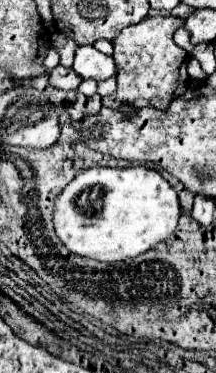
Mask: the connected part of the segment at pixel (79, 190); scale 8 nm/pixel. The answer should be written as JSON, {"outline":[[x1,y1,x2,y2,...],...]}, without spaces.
{"outline":[[91,167,81,171,55,199,53,223,59,241,79,257,103,263,133,259,165,241,179,221,175,189,149,167]]}

